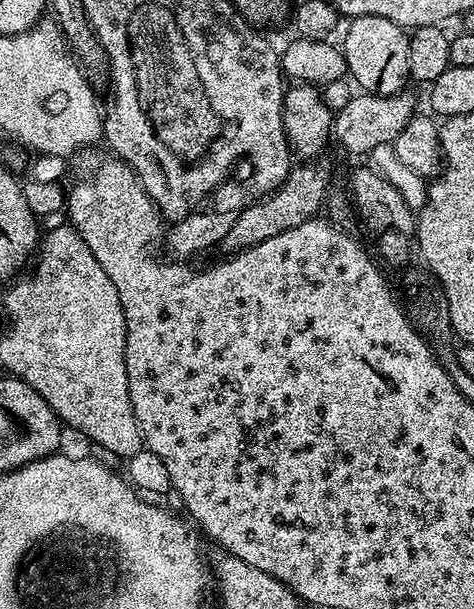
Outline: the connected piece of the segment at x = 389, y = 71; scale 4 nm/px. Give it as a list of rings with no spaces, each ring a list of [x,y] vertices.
[[[358,16],[347,25],[342,50],[351,82],[369,95],[399,95],[409,82],[408,35],[406,31],[383,17]]]

